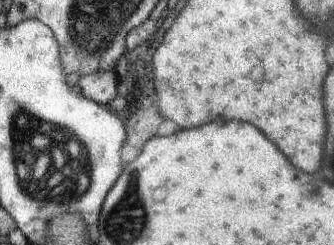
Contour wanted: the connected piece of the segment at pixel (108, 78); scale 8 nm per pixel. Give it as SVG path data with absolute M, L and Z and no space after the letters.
M112 68L110 71L82 75L78 83L81 88L79 93L98 104L108 106L117 96L119 80L115 73Z

